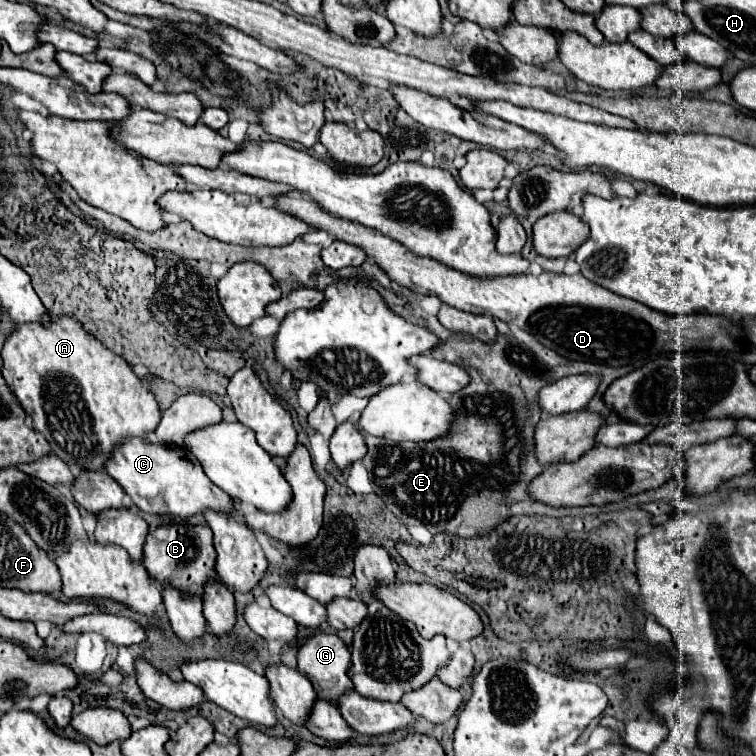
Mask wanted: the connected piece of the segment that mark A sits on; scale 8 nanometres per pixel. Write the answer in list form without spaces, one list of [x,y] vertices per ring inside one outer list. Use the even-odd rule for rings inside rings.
[[[50,316],[50,326],[16,326],[16,330],[4,342],[2,362],[12,374],[12,390],[30,416],[34,430],[38,430],[48,444],[52,444],[52,452],[70,466],[74,476],[78,476],[82,470],[102,470],[112,448],[118,446],[122,438],[146,438],[146,432],[156,430],[160,424],[162,414],[152,390],[144,386],[122,356],[102,346],[102,342],[86,332],[84,326],[72,316]]]

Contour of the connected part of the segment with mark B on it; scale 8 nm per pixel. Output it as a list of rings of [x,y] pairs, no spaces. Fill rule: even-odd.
[[[164,524],[148,534],[144,542],[144,566],[160,584],[170,584],[182,594],[202,596],[204,584],[216,576],[216,550],[212,546],[212,532],[202,524]]]

